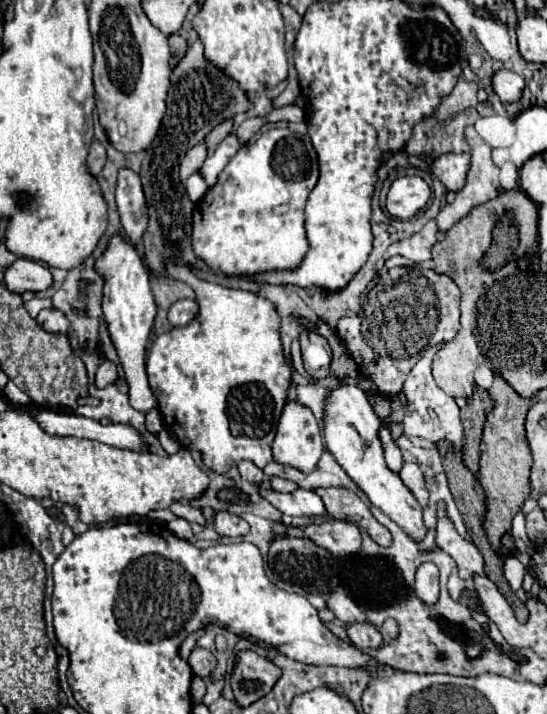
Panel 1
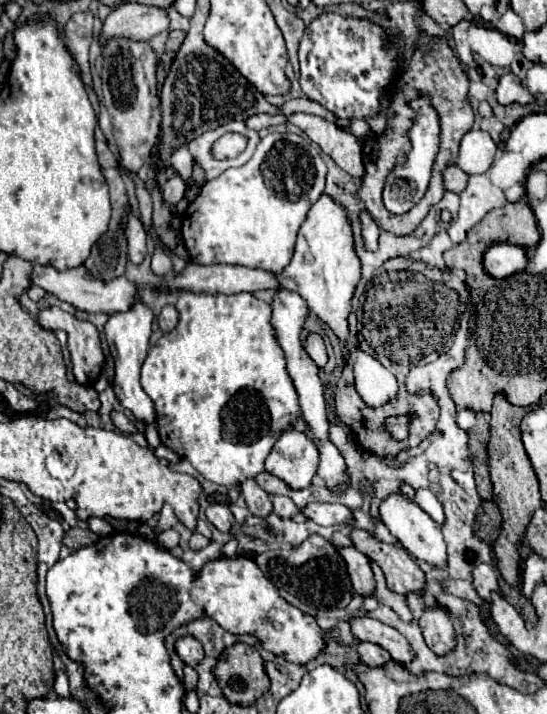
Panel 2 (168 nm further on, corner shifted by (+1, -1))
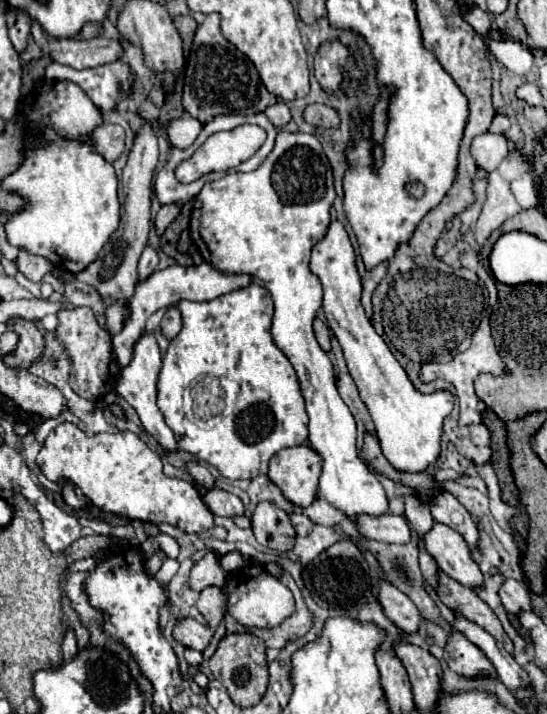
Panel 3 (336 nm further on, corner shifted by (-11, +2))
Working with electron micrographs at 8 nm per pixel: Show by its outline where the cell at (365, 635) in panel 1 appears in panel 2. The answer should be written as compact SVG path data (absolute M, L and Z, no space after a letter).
M360 643L358 653L360 653L360 661L368 667L384 667L390 661L388 653L384 653L384 649L372 643Z

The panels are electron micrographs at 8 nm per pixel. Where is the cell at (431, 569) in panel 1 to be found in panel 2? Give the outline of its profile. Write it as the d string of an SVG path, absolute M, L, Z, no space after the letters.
M436 605L426 607L426 611L420 619L420 629L422 629L422 635L426 639L426 645L436 655L448 655L454 651L456 633L454 633L452 621L444 609L440 609Z

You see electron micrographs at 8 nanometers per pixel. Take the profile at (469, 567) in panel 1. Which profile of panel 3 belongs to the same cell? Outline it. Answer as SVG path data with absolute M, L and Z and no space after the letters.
M512 578L504 580L504 586L500 586L500 600L504 608L512 614L518 614L520 610L530 610L528 590L518 580L512 580Z

